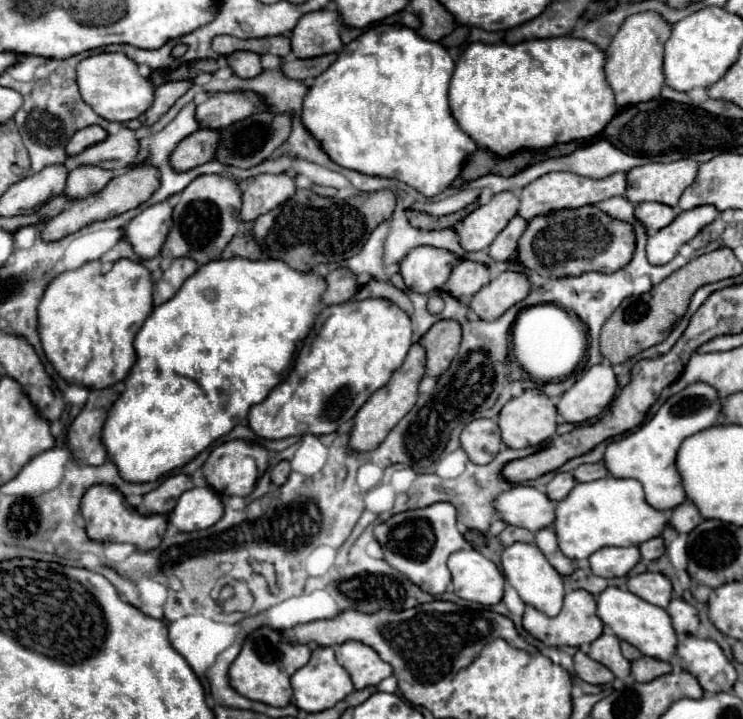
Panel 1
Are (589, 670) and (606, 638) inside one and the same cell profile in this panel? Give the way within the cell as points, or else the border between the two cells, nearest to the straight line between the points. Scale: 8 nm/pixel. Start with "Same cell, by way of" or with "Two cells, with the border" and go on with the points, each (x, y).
Two cells, with the border (587, 650), (591, 659), (605, 665), (616, 678)

